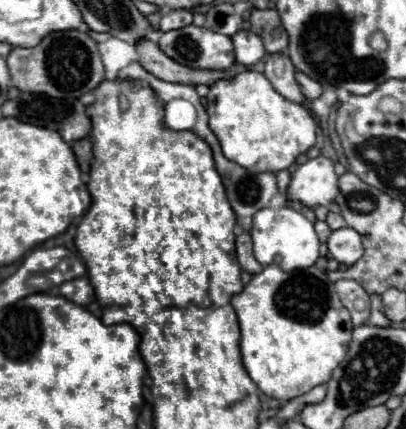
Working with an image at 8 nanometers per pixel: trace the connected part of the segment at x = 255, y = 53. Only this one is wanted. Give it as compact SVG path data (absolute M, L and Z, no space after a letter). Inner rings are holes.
M246 30L236 32L232 36L232 44L234 44L234 54L236 54L236 64L240 66L254 66L266 54L260 36L256 36L254 32L246 32Z

